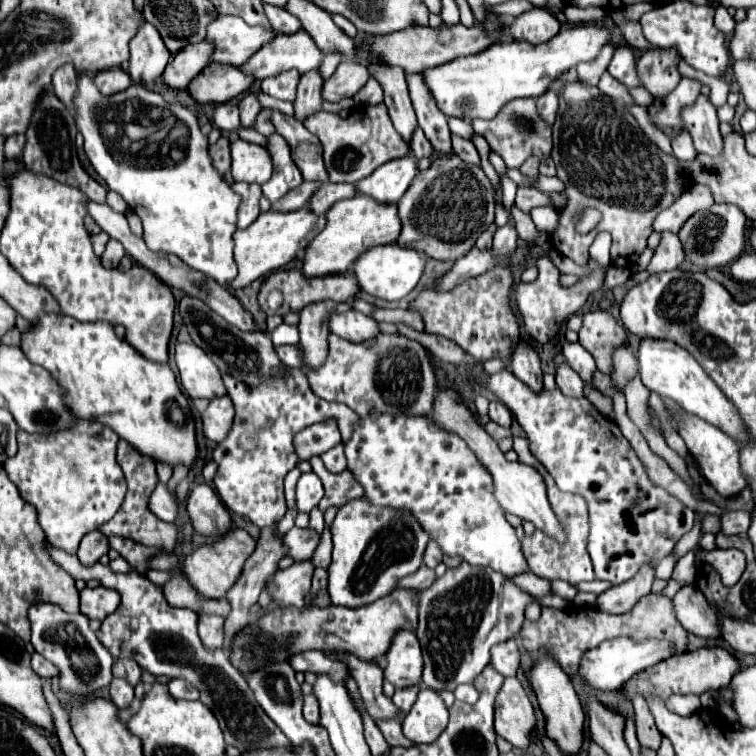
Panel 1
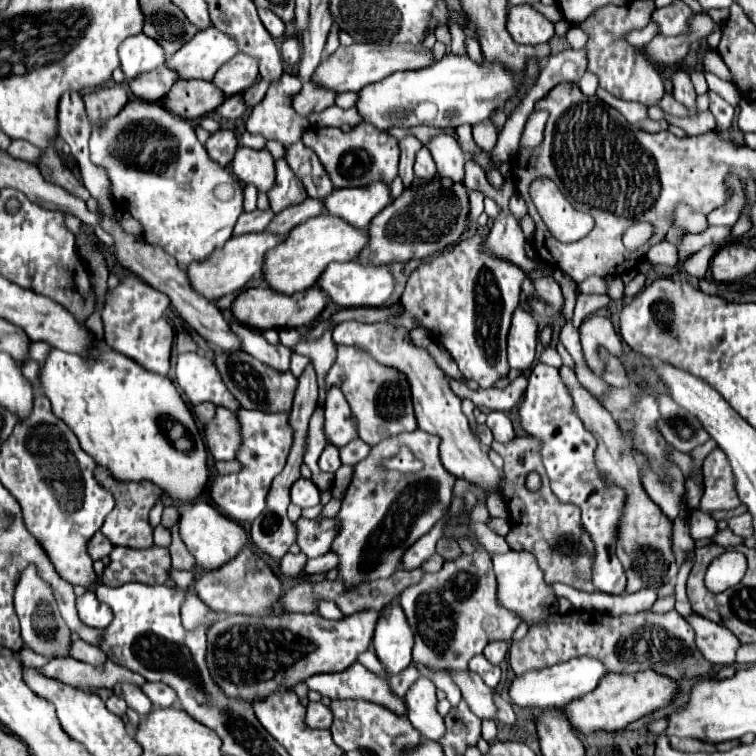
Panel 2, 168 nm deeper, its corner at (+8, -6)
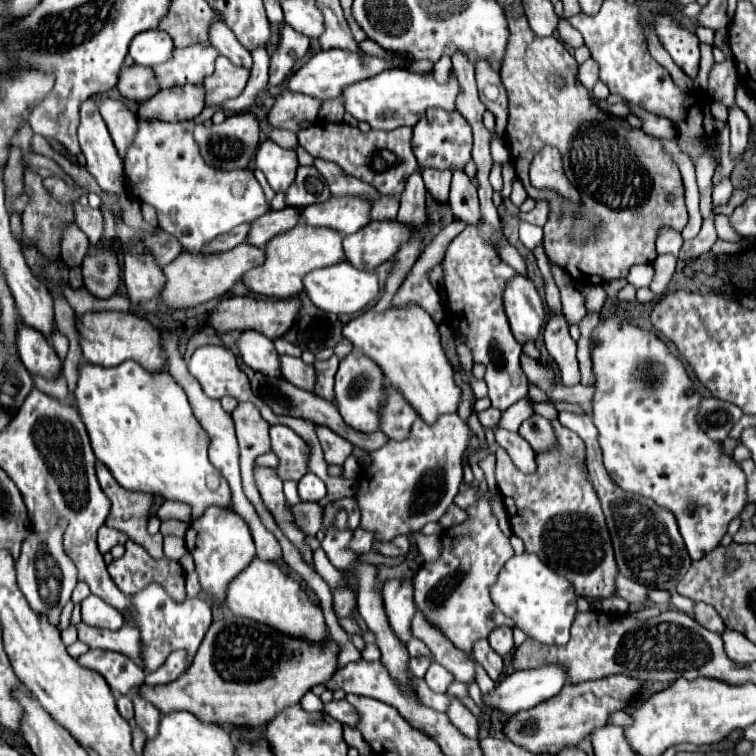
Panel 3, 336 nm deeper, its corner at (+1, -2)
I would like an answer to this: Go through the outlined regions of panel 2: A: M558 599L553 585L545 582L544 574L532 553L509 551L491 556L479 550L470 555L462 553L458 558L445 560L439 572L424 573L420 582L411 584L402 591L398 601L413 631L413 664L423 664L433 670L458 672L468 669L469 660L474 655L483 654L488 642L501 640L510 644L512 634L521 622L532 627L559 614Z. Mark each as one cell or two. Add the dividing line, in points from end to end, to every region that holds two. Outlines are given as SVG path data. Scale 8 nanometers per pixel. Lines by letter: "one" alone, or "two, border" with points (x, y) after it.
A: two, border (492, 556), (490, 558), (496, 580), (496, 599), (521, 621)

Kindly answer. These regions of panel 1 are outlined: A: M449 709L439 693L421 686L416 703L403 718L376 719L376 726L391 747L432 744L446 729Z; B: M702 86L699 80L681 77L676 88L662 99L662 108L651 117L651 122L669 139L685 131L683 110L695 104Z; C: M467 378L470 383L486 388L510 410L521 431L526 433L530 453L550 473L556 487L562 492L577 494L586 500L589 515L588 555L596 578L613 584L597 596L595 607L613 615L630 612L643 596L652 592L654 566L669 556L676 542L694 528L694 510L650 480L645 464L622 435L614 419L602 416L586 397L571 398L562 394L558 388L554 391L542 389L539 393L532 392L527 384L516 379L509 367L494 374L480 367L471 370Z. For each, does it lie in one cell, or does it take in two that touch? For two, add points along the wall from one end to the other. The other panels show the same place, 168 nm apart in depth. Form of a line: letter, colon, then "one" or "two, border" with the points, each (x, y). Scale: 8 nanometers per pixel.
A: two, border (401, 718), (401, 732), (411, 743)
B: one
C: two, border (653, 566), (645, 564), (629, 579), (613, 585)

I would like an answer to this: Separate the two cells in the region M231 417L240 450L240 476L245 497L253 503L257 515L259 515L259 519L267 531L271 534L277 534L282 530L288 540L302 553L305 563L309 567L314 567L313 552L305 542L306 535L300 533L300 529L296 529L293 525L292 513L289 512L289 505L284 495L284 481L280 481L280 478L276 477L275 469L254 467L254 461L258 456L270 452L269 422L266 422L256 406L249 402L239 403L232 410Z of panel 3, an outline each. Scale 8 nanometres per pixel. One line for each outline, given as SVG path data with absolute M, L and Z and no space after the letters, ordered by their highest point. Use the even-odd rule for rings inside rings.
M249 402L239 403L236 408L232 410L231 417L236 430L238 447L240 450L240 476L242 478L242 490L245 493L245 497L253 503L263 526L267 531L271 532L271 534L277 534L277 532L281 532L281 528L276 524L275 517L272 517L271 512L267 509L265 503L263 503L258 492L258 488L256 488L253 473L254 461L257 457L261 456L261 454L270 452L270 436L268 433L270 424L261 417L256 406Z
M254 467L253 473L256 488L272 517L275 517L276 524L302 553L305 563L309 567L314 567L313 552L305 542L306 535L300 533L300 529L296 529L293 525L292 513L289 512L289 505L284 495L284 481L276 477L275 469L272 468Z

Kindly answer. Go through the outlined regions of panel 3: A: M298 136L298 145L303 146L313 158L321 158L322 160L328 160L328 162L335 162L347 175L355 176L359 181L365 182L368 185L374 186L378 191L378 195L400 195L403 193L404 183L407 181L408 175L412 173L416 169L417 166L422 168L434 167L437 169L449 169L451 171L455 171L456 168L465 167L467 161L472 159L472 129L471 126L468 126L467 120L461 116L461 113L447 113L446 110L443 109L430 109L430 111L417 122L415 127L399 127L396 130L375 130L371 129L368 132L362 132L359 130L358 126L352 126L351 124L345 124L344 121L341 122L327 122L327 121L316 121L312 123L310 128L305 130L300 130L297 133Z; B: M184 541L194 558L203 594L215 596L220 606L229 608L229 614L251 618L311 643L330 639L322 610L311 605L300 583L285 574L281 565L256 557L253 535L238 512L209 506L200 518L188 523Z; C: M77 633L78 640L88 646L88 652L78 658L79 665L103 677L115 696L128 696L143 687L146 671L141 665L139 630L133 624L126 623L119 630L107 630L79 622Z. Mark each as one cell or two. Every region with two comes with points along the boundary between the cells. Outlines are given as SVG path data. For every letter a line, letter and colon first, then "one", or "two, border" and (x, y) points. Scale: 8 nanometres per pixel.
A: two, border (413, 127), (411, 149), (416, 157), (417, 165)
B: two, border (255, 556), (227, 583), (226, 589), (223, 592), (223, 599), (220, 603)
C: two, border (88, 649), (100, 648), (118, 651), (140, 664)

